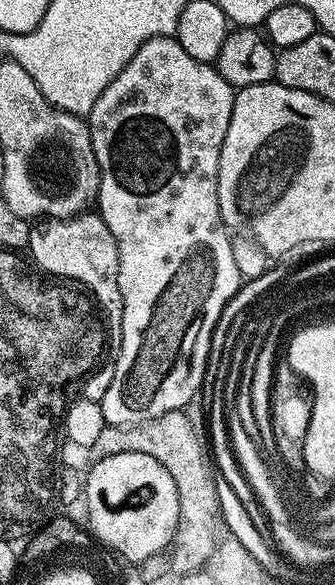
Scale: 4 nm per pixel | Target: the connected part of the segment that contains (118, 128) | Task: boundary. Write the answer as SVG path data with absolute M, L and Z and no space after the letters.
M157 35L148 41L144 41L140 45L140 49L136 49L136 57L132 57L132 61L128 61L128 65L124 65L124 69L120 69L120 73L108 85L108 89L104 89L104 93L100 93L100 97L96 97L96 105L92 105L88 116L88 126L90 129L90 136L92 137L92 149L96 153L96 161L100 169L100 185L98 186L98 197L96 200L97 214L102 216L102 220L108 225L108 229L112 229L112 237L116 237L116 245L120 253L120 293L123 294L124 309L123 309L123 325L122 325L122 342L117 344L116 351L118 351L118 359L113 360L115 372L112 378L112 385L109 386L108 391L101 399L102 412L106 418L107 424L118 427L126 427L136 425L138 422L151 420L154 417L160 417L161 414L171 413L171 411L180 411L189 408L189 403L193 401L194 394L198 390L203 390L203 379L207 363L209 361L210 342L213 339L214 327L217 325L218 318L221 316L223 310L231 306L234 294L238 291L238 286L243 286L244 276L242 271L238 268L238 259L234 256L234 247L230 244L230 235L226 232L228 227L227 220L222 218L220 213L220 201L218 200L218 170L220 169L220 149L224 145L224 137L228 133L228 121L232 121L232 105L234 104L235 88L230 86L228 81L224 81L224 77L218 72L217 66L201 63L196 61L196 57L191 57L190 54L184 53L184 49L180 46L177 38L169 35Z

